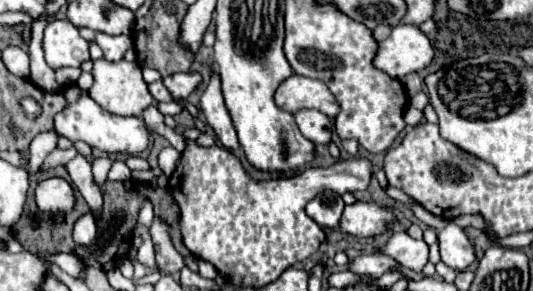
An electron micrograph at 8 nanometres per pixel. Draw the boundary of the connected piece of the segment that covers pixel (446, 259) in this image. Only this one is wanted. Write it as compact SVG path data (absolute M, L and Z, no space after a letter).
M448 222L438 232L438 240L440 240L442 262L446 266L450 266L452 270L462 272L476 260L474 244L468 240L464 230L460 226L456 226L454 222Z

